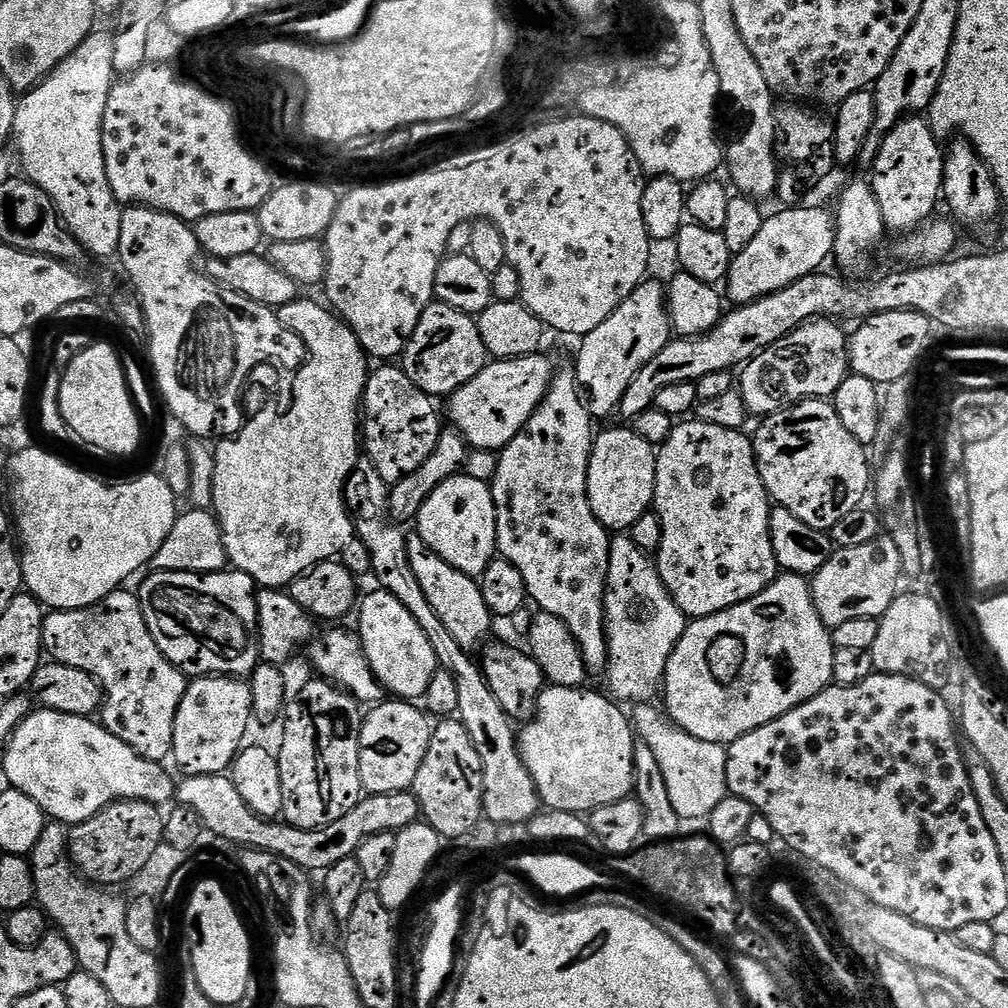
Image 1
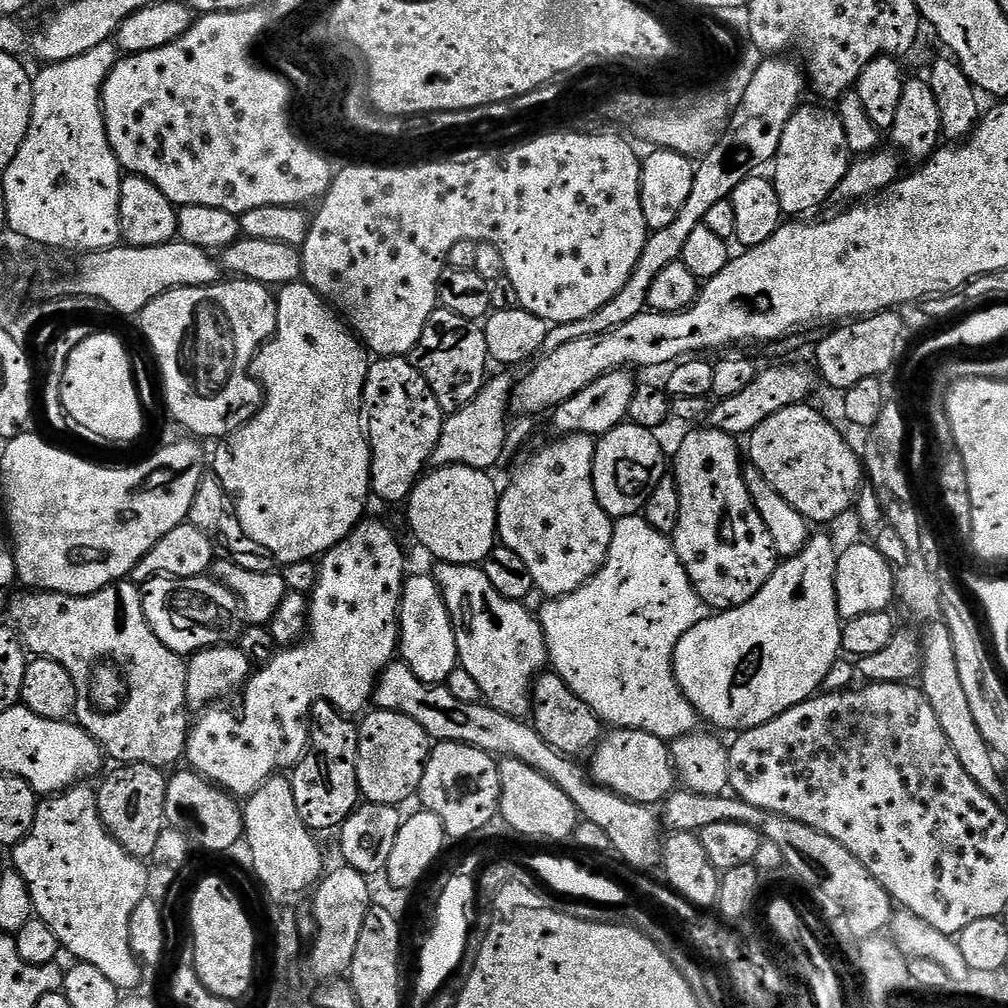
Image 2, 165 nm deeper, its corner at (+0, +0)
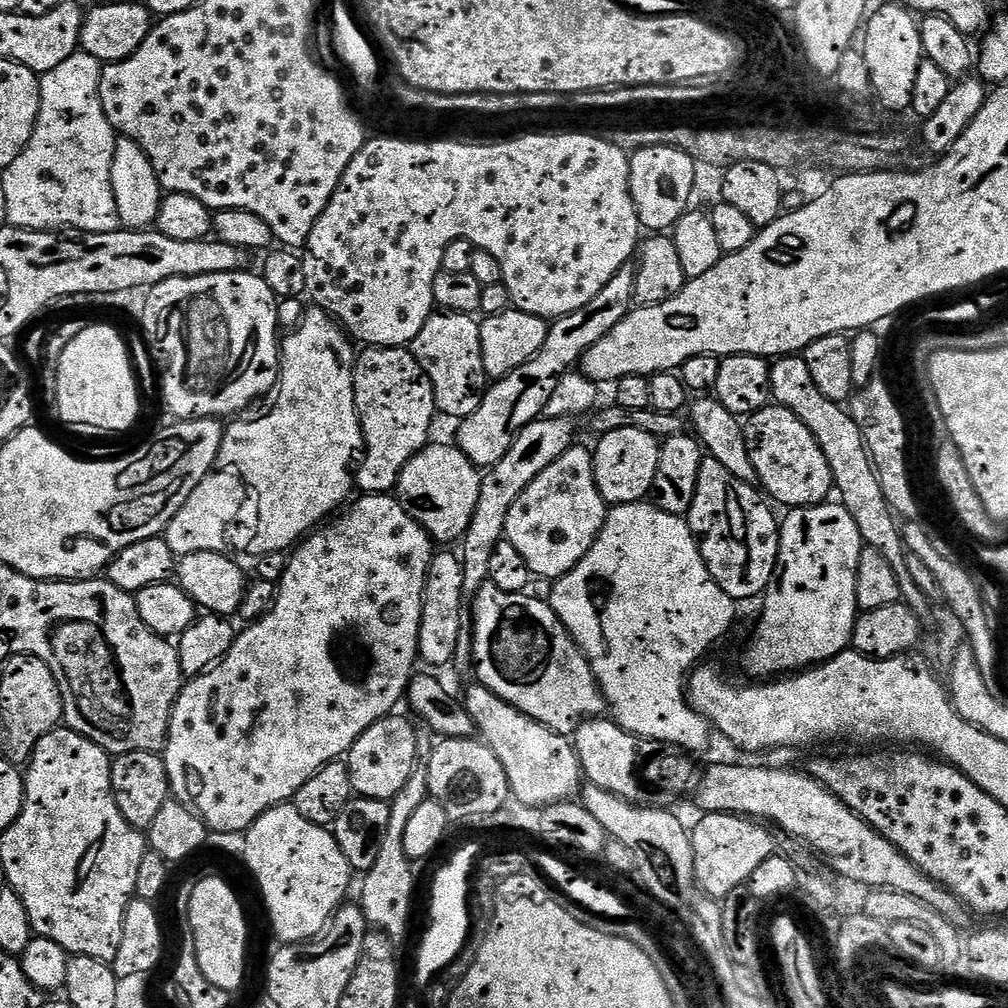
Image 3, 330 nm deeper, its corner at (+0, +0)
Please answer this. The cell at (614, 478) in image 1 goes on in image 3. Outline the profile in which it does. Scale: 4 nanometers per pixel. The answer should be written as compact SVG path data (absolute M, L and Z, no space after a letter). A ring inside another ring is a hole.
M623 428L613 432L605 432L592 452L596 485L602 494L605 504L641 503L651 493L652 483L658 474L658 458L661 441L637 428Z

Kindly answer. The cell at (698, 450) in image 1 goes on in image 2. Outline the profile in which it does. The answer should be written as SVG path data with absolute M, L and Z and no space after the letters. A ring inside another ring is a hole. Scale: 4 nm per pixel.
M696 426L688 430L684 441L676 448L674 479L678 486L680 513L678 526L670 534L670 539L682 566L686 566L686 574L694 590L712 610L737 608L750 602L750 598L754 598L754 594L758 594L758 590L766 586L778 563L770 530L766 530L766 522L762 522L748 493L744 468L740 464L742 448L736 444L739 444L737 437L722 430Z

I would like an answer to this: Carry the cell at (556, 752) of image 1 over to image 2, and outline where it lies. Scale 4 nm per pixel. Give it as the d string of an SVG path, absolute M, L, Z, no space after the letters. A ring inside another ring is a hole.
M617 728L609 733L591 753L592 779L614 794L636 804L659 805L678 784L678 775L673 767L669 745L662 738L654 738L654 734L646 734L642 730Z

